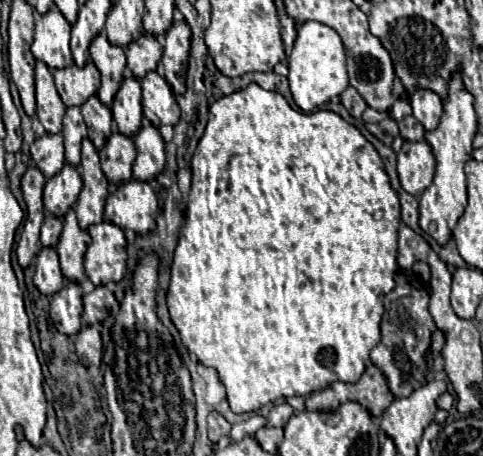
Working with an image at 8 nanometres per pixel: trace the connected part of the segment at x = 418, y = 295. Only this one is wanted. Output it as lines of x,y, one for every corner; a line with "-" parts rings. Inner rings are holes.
398,271
394,275
396,287
384,297
384,315
382,315
382,341
380,351
370,351
370,361
376,365
388,381
390,393
400,399
412,395
416,389
428,383
430,365
426,353
432,345
432,333
436,325
428,313
428,291
410,275
-
404,321
404,323
396,323

